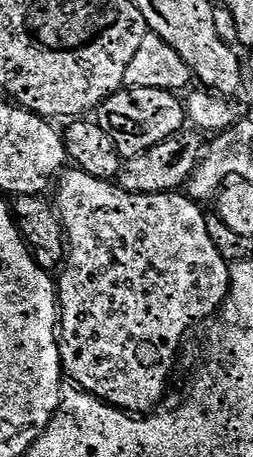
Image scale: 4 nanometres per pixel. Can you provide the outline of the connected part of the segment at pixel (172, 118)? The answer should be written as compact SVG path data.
M121 88L96 107L94 121L100 125L102 132L106 132L106 136L110 136L110 140L114 140L121 159L133 158L185 129L186 106L176 98L179 97L171 90Z

